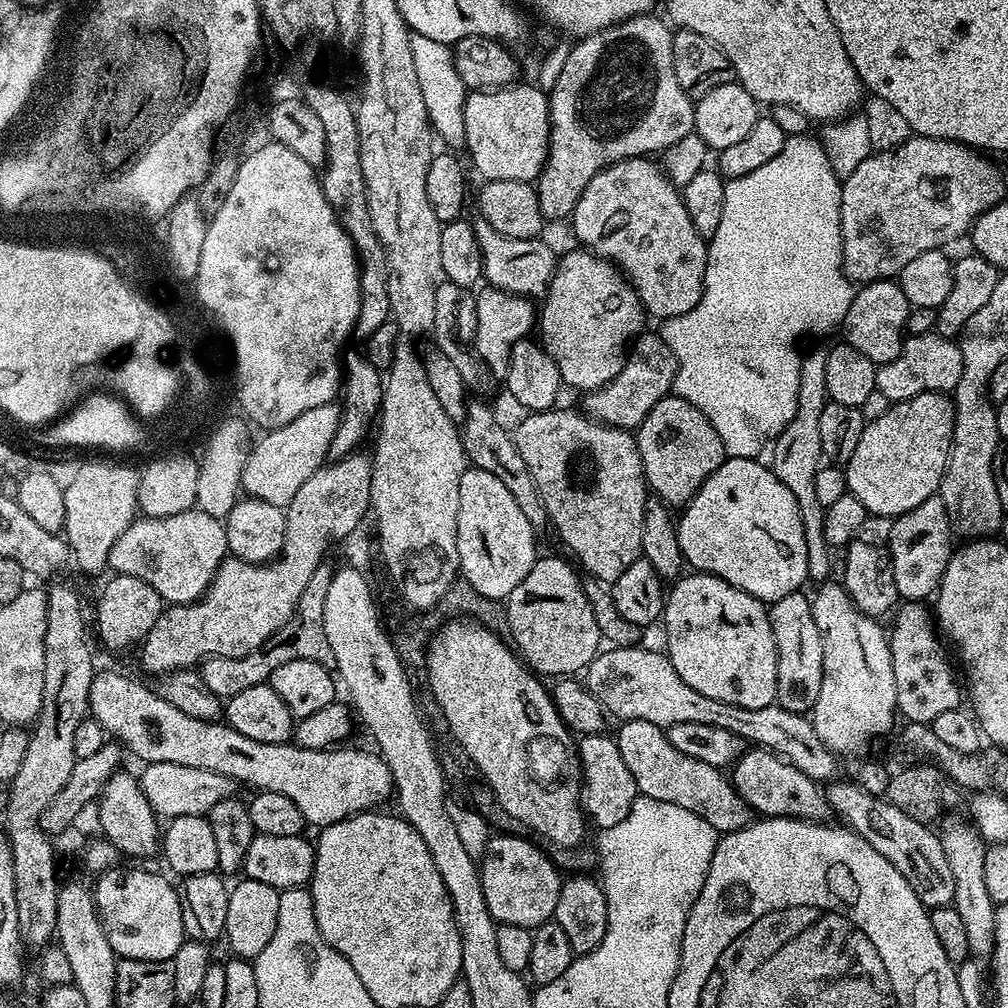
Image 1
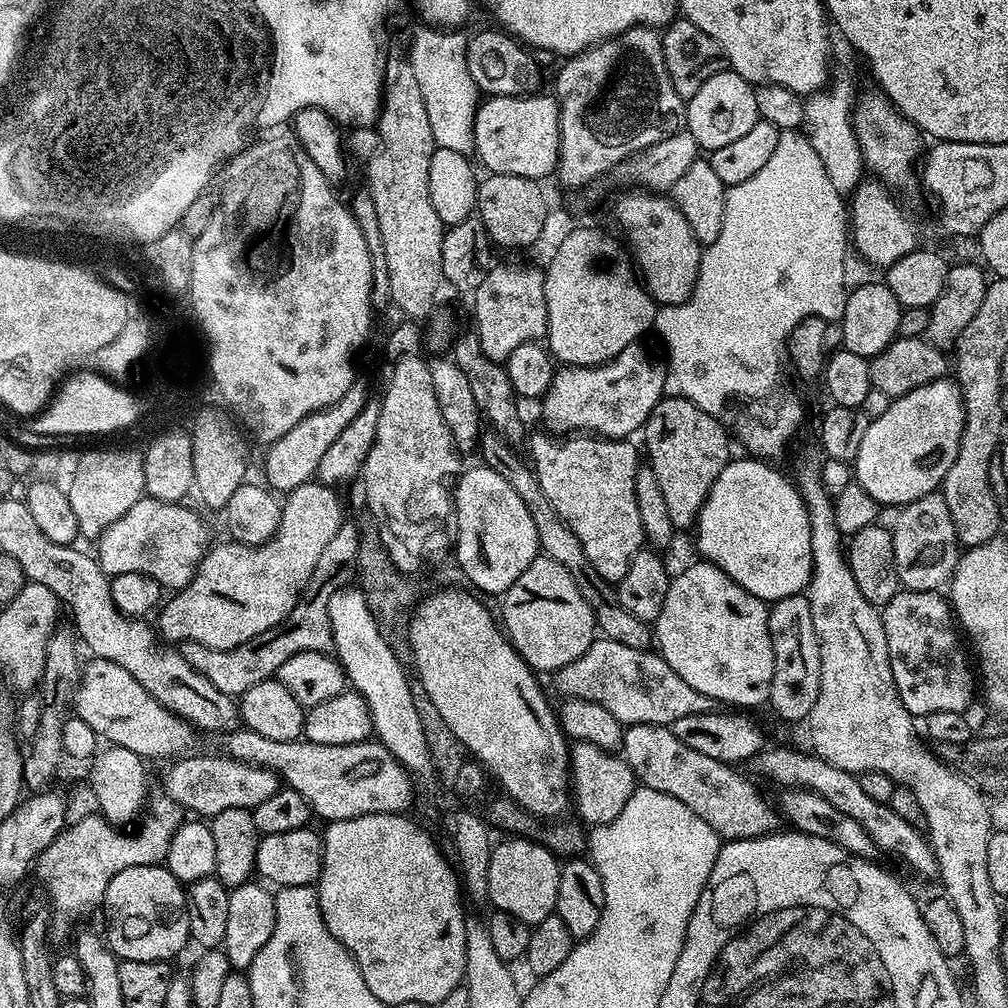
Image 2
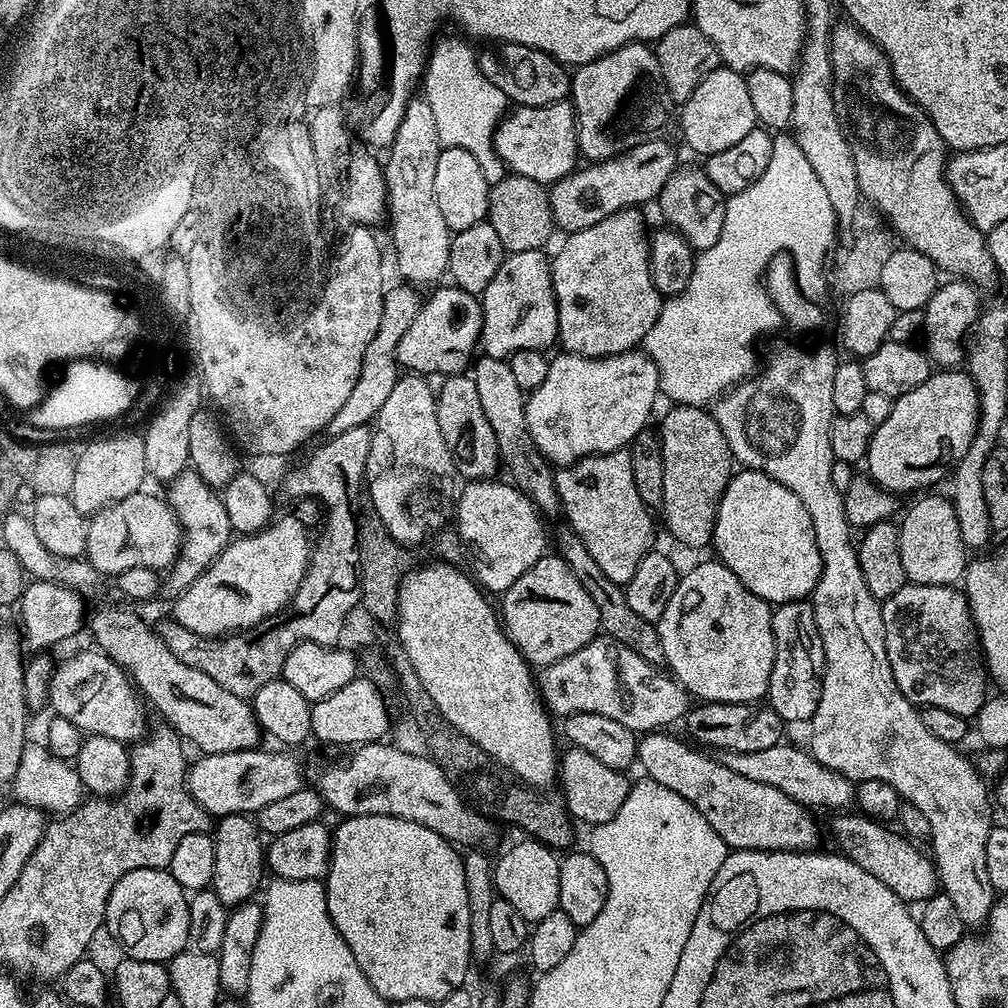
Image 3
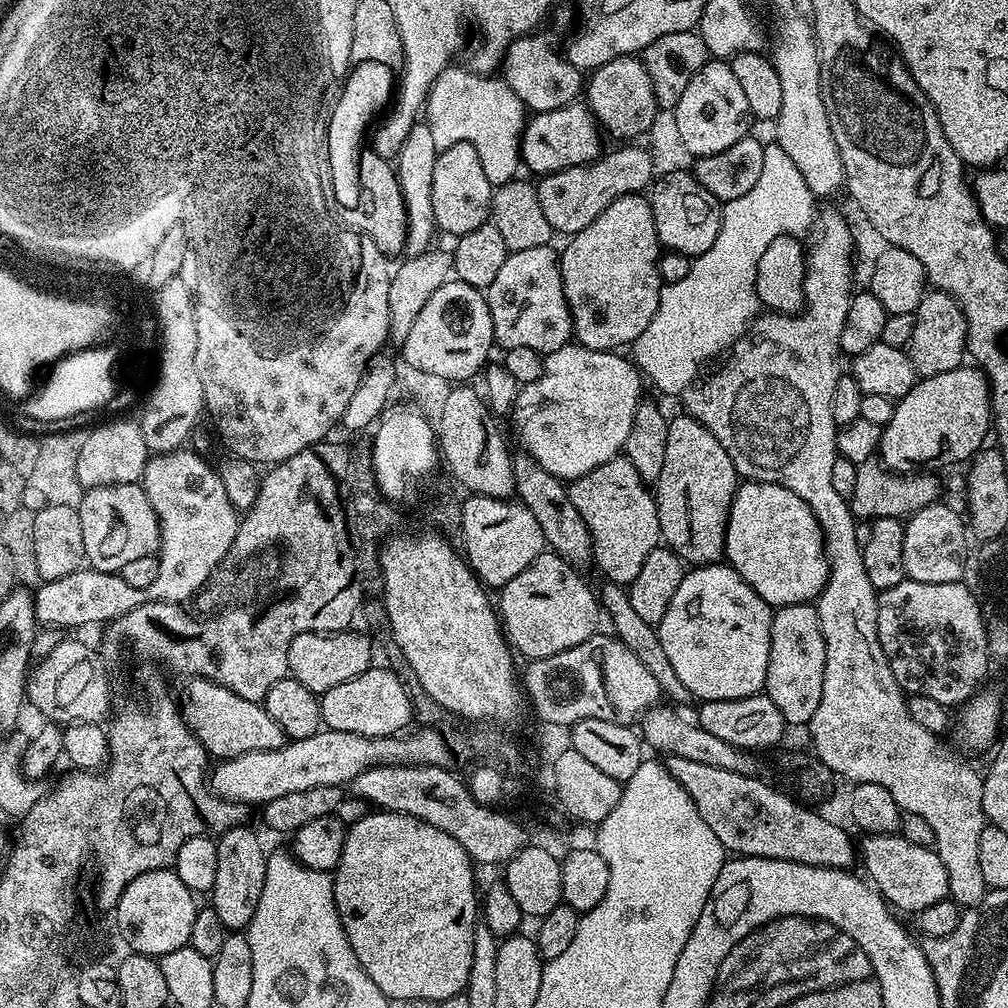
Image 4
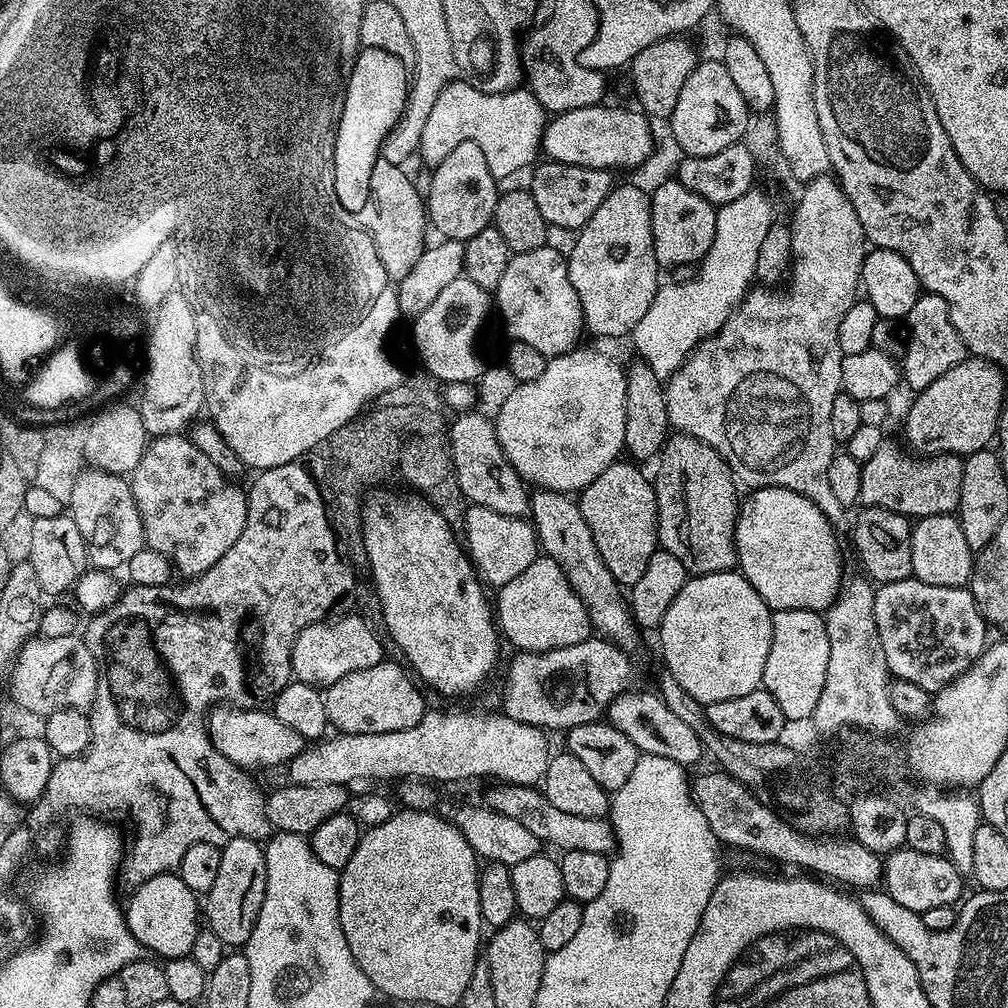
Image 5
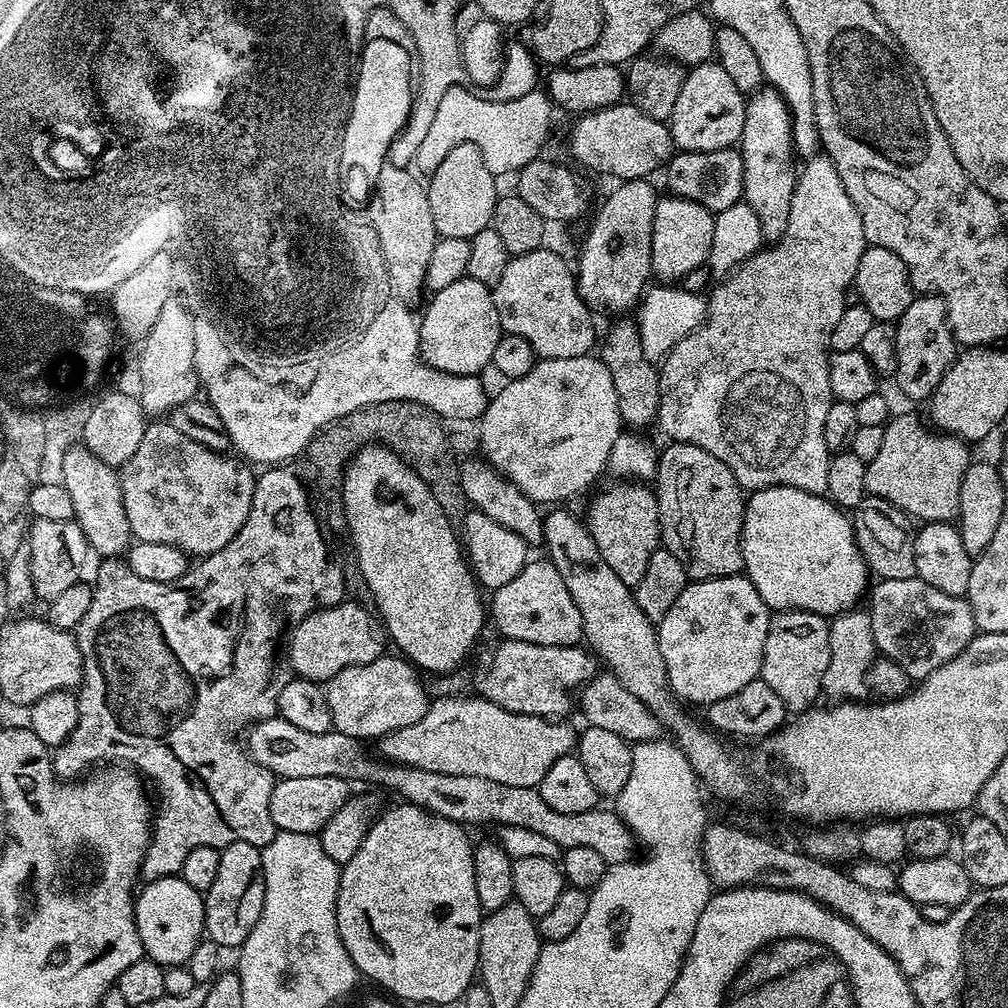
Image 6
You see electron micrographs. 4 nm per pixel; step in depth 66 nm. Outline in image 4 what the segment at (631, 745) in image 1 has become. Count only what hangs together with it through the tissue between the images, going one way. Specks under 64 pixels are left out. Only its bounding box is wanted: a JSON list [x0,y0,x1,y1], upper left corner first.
[666,756,858,870]

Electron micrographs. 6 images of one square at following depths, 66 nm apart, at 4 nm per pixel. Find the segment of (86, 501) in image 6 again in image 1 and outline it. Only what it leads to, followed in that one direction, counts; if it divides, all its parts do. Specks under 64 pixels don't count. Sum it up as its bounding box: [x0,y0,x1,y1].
[108,506,229,605]

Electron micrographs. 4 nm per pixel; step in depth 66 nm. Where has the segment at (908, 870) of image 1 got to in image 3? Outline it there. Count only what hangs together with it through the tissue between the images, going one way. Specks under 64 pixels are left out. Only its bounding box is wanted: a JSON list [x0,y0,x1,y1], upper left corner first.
[718,742,856,810]

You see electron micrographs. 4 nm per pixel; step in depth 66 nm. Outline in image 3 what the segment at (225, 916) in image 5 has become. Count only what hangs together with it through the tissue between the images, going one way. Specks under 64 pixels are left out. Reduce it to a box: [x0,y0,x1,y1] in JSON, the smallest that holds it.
[211,814,266,906]

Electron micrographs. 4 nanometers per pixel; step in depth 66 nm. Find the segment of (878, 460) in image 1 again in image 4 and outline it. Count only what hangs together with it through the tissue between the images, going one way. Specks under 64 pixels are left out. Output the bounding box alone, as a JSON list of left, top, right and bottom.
[878,366,991,474]

